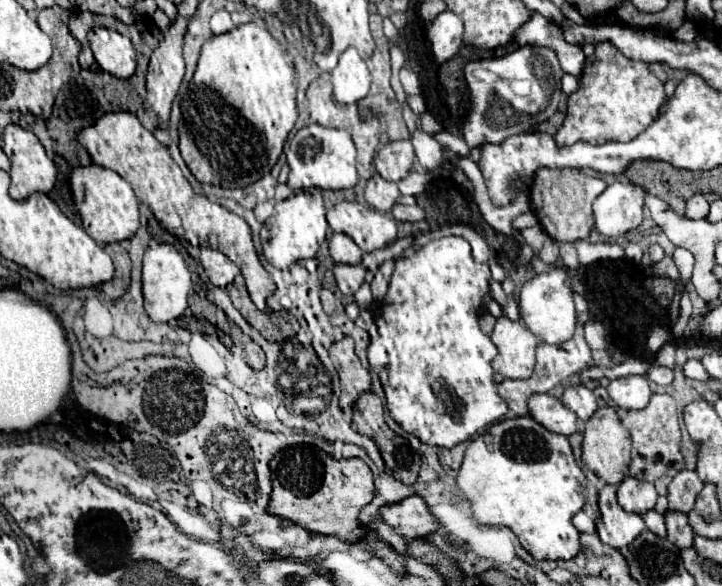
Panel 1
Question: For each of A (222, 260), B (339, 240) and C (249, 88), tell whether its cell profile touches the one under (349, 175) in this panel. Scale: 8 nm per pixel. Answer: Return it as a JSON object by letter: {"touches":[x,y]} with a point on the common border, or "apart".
{"A":"apart","B":"apart","C":{"touches":[286,142]}}

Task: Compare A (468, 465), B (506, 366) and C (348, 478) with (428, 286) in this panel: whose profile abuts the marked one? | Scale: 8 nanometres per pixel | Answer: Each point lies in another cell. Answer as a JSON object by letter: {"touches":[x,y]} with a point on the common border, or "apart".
{"A":{"touches":[485,429]},"B":{"touches":[495,354]},"C":"apart"}

